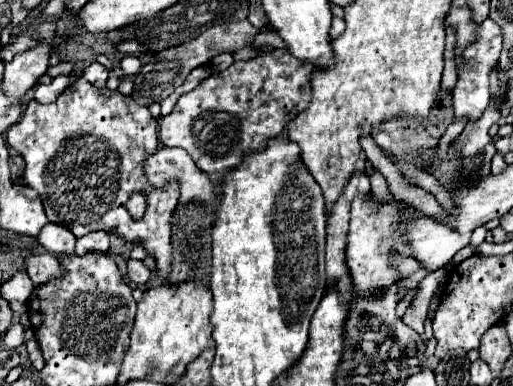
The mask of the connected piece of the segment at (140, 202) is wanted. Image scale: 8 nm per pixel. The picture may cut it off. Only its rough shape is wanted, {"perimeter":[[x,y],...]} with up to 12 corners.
{"perimeter":[[132,194],[128,200],[128,212],[132,218],[140,218],[146,208],[142,194]]}

